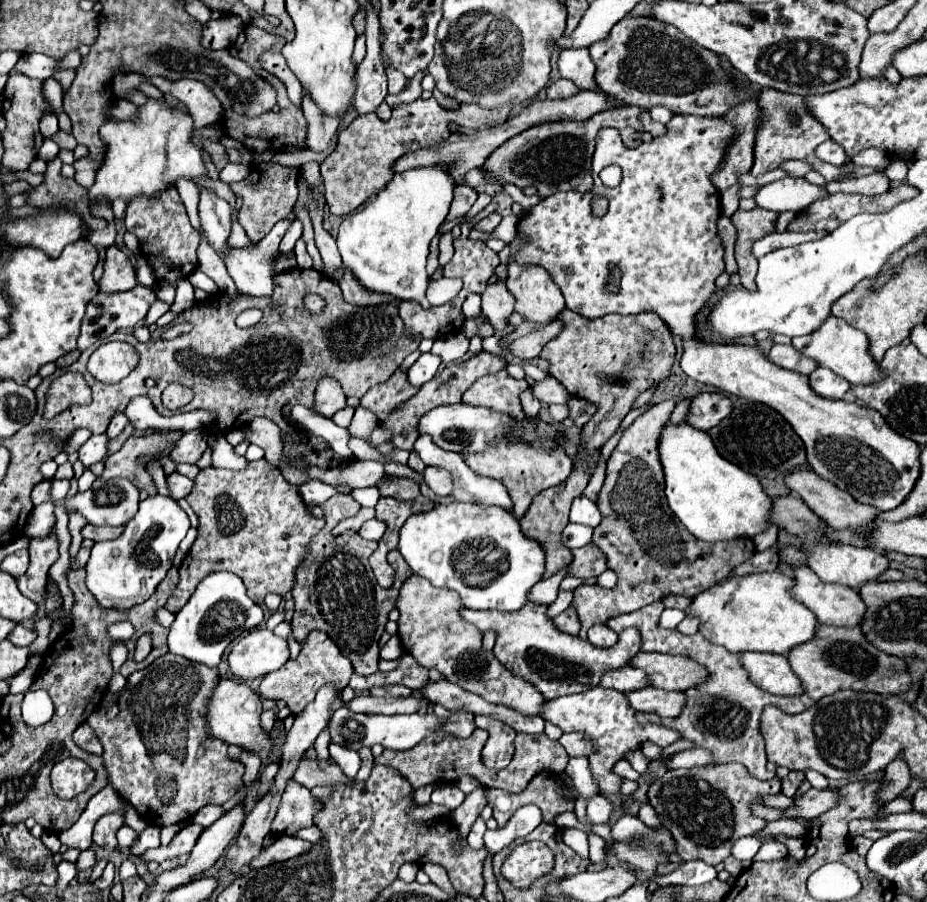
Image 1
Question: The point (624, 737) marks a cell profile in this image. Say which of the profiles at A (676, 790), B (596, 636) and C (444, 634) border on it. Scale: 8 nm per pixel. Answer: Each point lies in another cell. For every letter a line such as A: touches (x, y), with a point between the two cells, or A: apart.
A: apart
B: apart
C: touches (543, 708)

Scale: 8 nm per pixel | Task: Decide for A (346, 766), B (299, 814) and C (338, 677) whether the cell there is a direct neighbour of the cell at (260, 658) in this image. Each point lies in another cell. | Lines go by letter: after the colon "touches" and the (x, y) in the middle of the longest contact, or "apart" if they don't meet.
A: apart
B: apart
C: touches (276, 670)

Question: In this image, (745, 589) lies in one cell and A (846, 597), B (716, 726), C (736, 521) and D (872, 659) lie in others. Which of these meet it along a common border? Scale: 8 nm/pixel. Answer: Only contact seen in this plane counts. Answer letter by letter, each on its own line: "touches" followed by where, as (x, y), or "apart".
A: touches (800, 602)
B: touches (715, 644)
C: apart
D: touches (804, 642)

